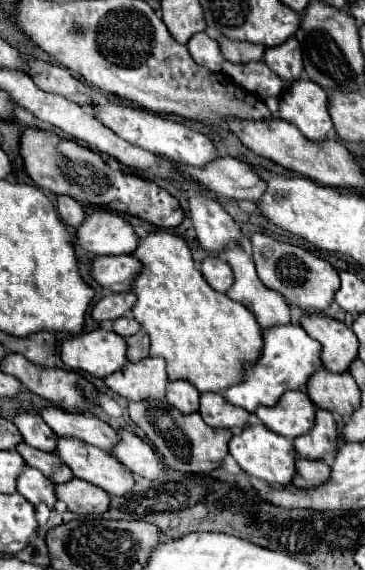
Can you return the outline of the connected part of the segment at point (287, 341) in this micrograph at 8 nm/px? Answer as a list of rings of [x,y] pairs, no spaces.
[[[280,325],[264,331],[264,349],[254,363],[246,371],[246,381],[240,385],[234,385],[226,391],[226,399],[232,405],[238,405],[250,413],[254,413],[260,405],[274,405],[278,399],[290,391],[290,389],[304,389],[310,377],[322,369],[322,359],[320,359],[320,343],[310,339],[302,327],[296,325]]]

